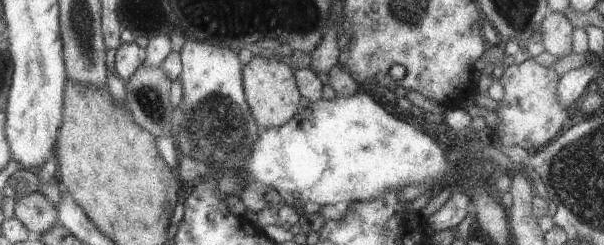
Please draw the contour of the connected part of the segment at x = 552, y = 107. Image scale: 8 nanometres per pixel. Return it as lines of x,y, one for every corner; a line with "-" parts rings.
527,57
520,64
509,66
502,76
504,97
499,103
496,114
501,117
501,123
495,127
495,135
503,143
503,147
516,147
532,152
541,150
557,133
563,129
568,111
557,99
557,83
560,76
553,68
544,67

